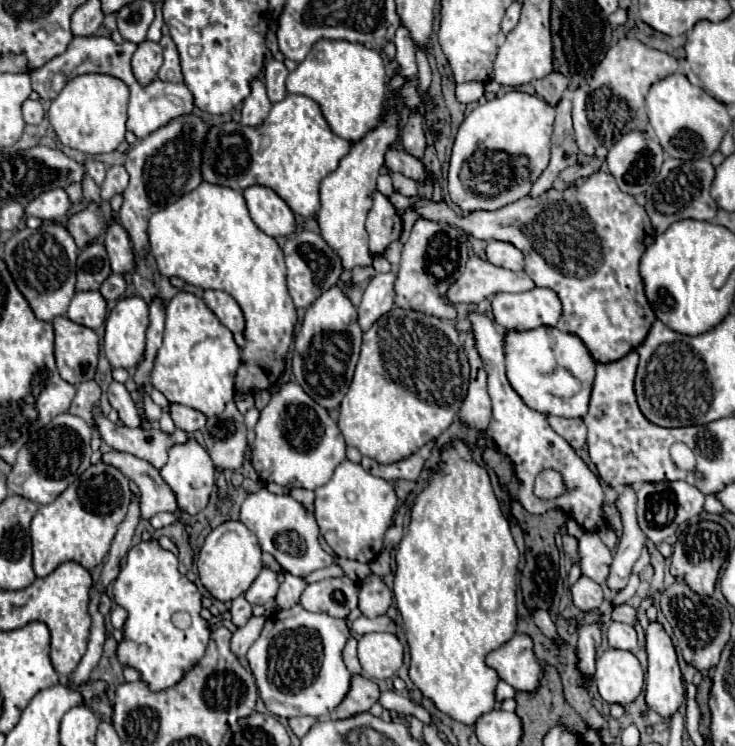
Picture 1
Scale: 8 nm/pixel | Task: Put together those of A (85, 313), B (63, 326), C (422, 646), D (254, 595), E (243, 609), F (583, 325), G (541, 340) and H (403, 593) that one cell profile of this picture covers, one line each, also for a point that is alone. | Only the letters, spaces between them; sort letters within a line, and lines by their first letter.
A
B
C H
D
E
F
G

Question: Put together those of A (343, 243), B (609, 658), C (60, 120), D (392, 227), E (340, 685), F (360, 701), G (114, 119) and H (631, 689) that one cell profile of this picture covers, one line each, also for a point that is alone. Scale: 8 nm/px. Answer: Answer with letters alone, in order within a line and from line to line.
A
B H
C G
D
E
F

